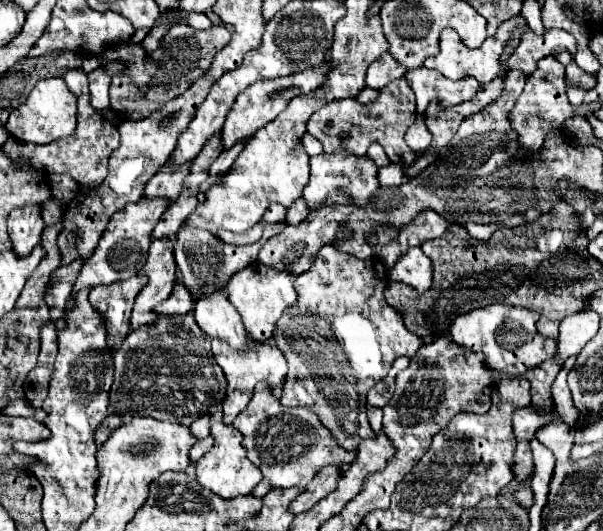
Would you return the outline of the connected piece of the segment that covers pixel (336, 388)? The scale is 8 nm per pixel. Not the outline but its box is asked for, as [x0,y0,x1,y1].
[277,246,425,452]

